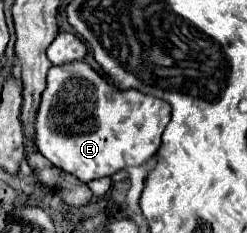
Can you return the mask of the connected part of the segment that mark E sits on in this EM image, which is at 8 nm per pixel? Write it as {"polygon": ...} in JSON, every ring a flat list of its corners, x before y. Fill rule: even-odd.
{"polygon":[[75,60,75,62,67,62,67,64,59,64,59,66,51,66,49,72,47,72,47,88,45,92,41,94,41,104,37,108,37,116,35,116,35,138,33,138,33,144,37,148,39,154,43,154,45,158,49,158,49,162,73,176,77,176,81,182,91,182,95,178,103,178,103,176,111,176,115,174,117,170,125,168,125,166,141,166,143,162,147,162,155,152,157,148,161,146,161,134,165,130,165,126,169,124,171,120,171,106,165,102,165,100,159,100,159,98,153,98,153,96,147,96,139,90,117,90,113,84,109,84,107,80,103,80,85,60]]}

